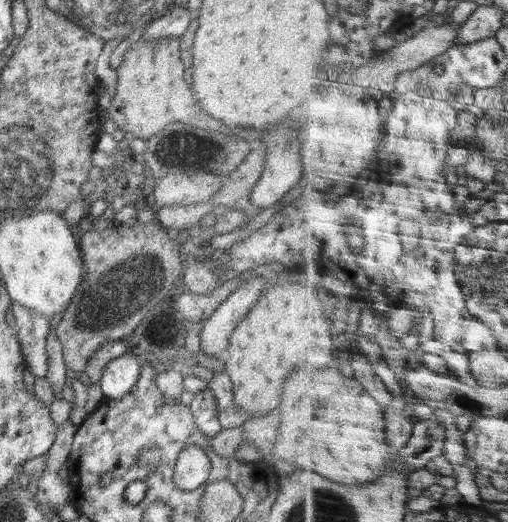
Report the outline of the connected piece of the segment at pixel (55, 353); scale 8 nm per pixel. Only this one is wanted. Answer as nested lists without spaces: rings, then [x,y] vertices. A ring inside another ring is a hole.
[[[52,328],[46,338],[46,351],[48,354],[48,368],[45,380],[51,384],[55,396],[62,400],[63,388],[68,385],[70,373],[62,357],[62,344],[56,337],[56,331]]]

